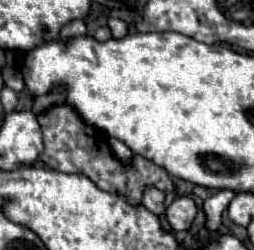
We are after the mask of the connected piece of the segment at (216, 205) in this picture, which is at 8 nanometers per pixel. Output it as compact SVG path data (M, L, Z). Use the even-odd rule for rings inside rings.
M218 190L214 196L210 196L206 202L204 202L204 212L208 216L208 230L210 232L216 232L220 228L220 216L224 212L224 208L230 204L230 200L236 196L234 190Z

